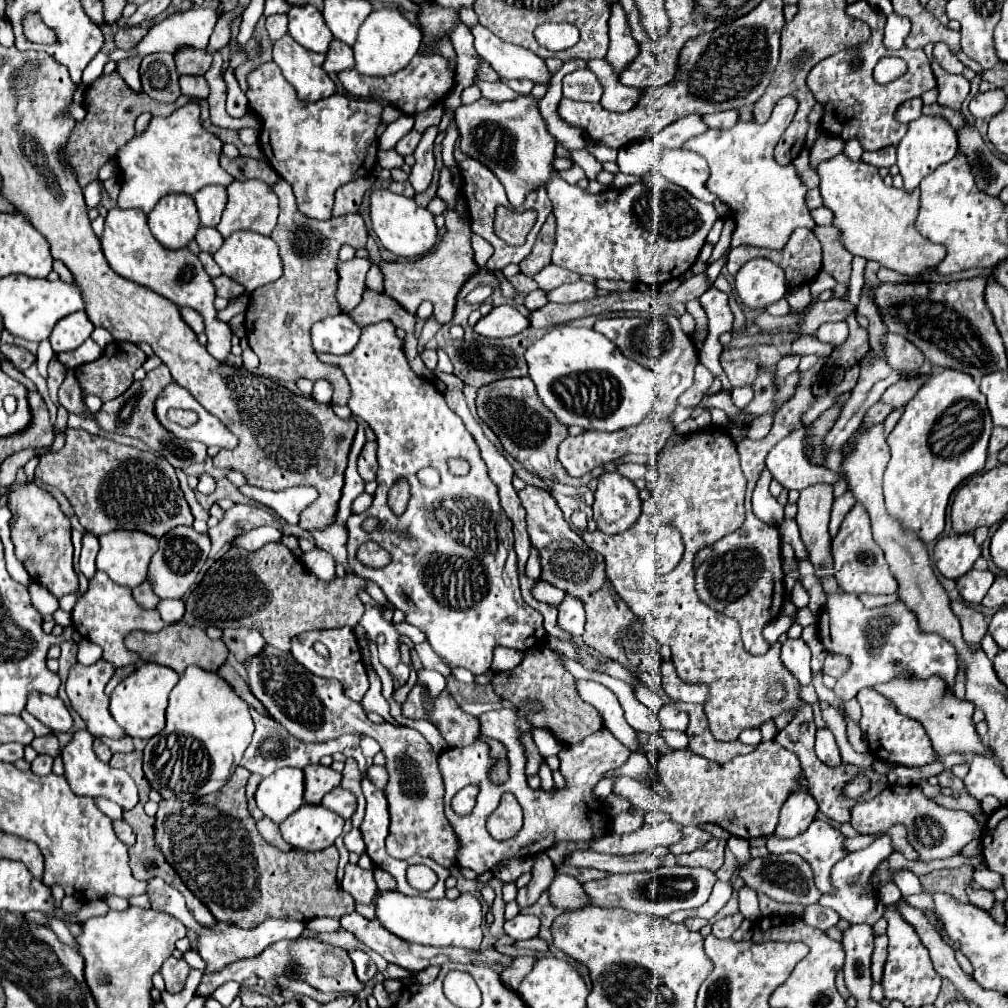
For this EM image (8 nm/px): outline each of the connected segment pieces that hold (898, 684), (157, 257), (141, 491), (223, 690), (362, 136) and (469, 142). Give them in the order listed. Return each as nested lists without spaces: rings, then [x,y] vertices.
[[[898,677],[884,685],[874,685],[872,689],[882,693],[884,697],[888,697],[902,715],[920,721],[940,757],[944,757],[952,751],[960,751],[960,753],[968,753],[968,755],[976,755],[976,753],[992,755],[980,743],[976,727],[970,719],[974,713],[974,705],[970,701],[960,701],[956,695],[952,695],[944,687],[944,681],[940,681],[938,677],[930,677],[924,681],[910,681],[908,677]]]
[[[110,209],[106,217],[106,227],[102,235],[102,251],[110,263],[110,267],[124,279],[130,279],[138,285],[144,285],[158,295],[170,299],[178,307],[192,307],[204,317],[205,334],[207,336],[206,349],[214,359],[224,361],[230,353],[230,339],[232,331],[228,323],[218,321],[214,309],[214,285],[208,273],[204,271],[200,259],[188,249],[168,251],[162,247],[148,229],[146,213],[140,209]]]
[[[66,429],[66,443],[56,453],[40,457],[36,477],[58,487],[72,503],[80,525],[100,537],[116,529],[144,531],[156,539],[176,525],[192,527],[192,513],[180,491],[174,467],[136,447],[118,445],[82,429]]]
[[[188,667],[170,693],[166,727],[144,749],[144,773],[164,799],[196,799],[222,789],[254,733],[250,707],[216,673]]]
[[[264,63],[248,75],[246,97],[262,121],[258,145],[278,175],[292,185],[300,213],[320,221],[330,219],[336,189],[358,177],[368,177],[376,165],[376,127],[380,125],[382,103],[338,93],[316,103],[304,103],[274,63]]]
[[[532,95],[502,103],[482,97],[470,105],[460,105],[456,109],[456,125],[462,151],[476,157],[502,181],[512,207],[520,207],[530,191],[536,191],[550,179],[556,139],[548,133],[538,111],[538,101]]]

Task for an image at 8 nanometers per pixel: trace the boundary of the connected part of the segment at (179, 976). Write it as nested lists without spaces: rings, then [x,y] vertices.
[[[168,957],[162,965],[162,977],[166,983],[166,991],[168,993],[180,993],[180,989],[184,987],[188,971],[190,971],[190,967],[186,965],[186,961],[176,959],[176,957]]]

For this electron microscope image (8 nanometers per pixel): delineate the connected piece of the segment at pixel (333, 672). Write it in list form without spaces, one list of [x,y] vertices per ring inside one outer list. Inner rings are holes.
[[[340,627],[340,629],[326,629],[326,631],[306,631],[300,633],[298,637],[292,639],[292,649],[290,649],[292,657],[304,665],[310,673],[318,675],[318,677],[332,677],[338,679],[344,687],[346,697],[354,699],[354,701],[362,701],[364,693],[368,691],[368,675],[366,675],[366,667],[362,663],[362,655],[360,655],[360,647],[356,641],[356,635],[350,627]],[[314,643],[324,643],[328,649],[328,655],[318,655],[314,649]]]

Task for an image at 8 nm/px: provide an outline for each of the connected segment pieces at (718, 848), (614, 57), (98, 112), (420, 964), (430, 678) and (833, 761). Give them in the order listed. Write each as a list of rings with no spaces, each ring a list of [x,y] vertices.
[[[710,839],[704,847],[692,851],[692,853],[678,855],[676,863],[684,865],[684,867],[706,867],[706,869],[718,871],[724,863],[724,847],[726,847],[726,841]]]
[[[614,3],[608,27],[610,27],[610,47],[606,53],[606,61],[612,65],[614,73],[620,75],[628,67],[628,63],[638,55],[638,45],[630,37],[626,13],[622,11],[620,3]]]
[[[118,71],[110,73],[110,75],[100,75],[92,85],[86,87],[84,93],[84,107],[86,107],[86,117],[84,121],[76,123],[68,145],[64,145],[64,149],[60,151],[60,159],[64,163],[68,163],[72,167],[72,171],[76,173],[76,181],[80,187],[86,187],[90,181],[94,181],[98,177],[98,169],[108,163],[110,159],[116,157],[118,149],[124,147],[134,135],[134,121],[140,113],[148,111],[152,115],[160,115],[166,117],[170,115],[174,109],[186,105],[190,99],[186,95],[182,95],[178,101],[174,103],[158,103],[154,99],[150,99],[146,93],[134,93],[124,79],[118,75]]]
[[[350,913],[344,915],[340,919],[340,925],[344,929],[350,929],[352,933],[356,933],[356,937],[368,945],[370,949],[374,949],[376,953],[380,953],[388,963],[394,963],[406,971],[418,973],[430,965],[444,965],[448,961],[458,961],[458,963],[474,963],[474,961],[482,961],[482,951],[468,951],[468,949],[458,949],[458,947],[424,947],[424,945],[410,945],[404,939],[392,935],[388,929],[384,929],[378,921],[368,921],[358,913]]]
[[[420,670],[417,673],[418,682],[424,683],[432,698],[436,698],[446,687],[446,679],[434,670]]]
[[[820,729],[816,733],[816,755],[828,767],[836,767],[836,765],[842,763],[836,739],[834,739],[834,735],[832,735],[830,729]]]

